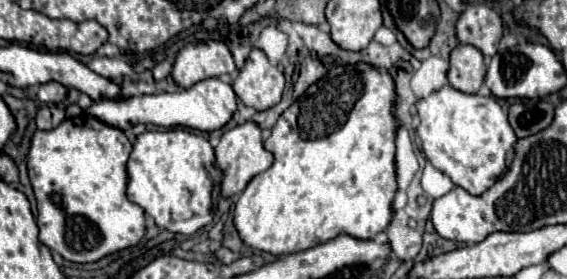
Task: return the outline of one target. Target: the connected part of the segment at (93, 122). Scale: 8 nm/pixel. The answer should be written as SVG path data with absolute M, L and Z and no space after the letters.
M78 115L64 119L50 131L36 131L28 151L28 175L38 207L40 241L52 251L58 251L64 259L74 263L92 263L110 253L136 245L144 237L144 211L126 197L126 161L130 157L132 143L128 137L96 117Z

